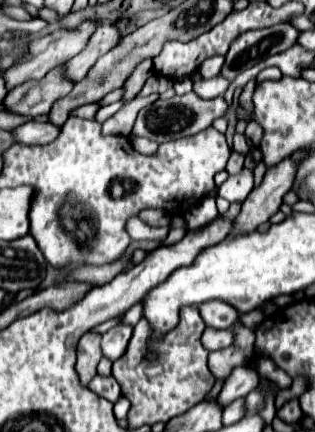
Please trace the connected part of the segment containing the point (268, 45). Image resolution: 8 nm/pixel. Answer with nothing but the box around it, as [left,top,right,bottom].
[222,23,298,81]

